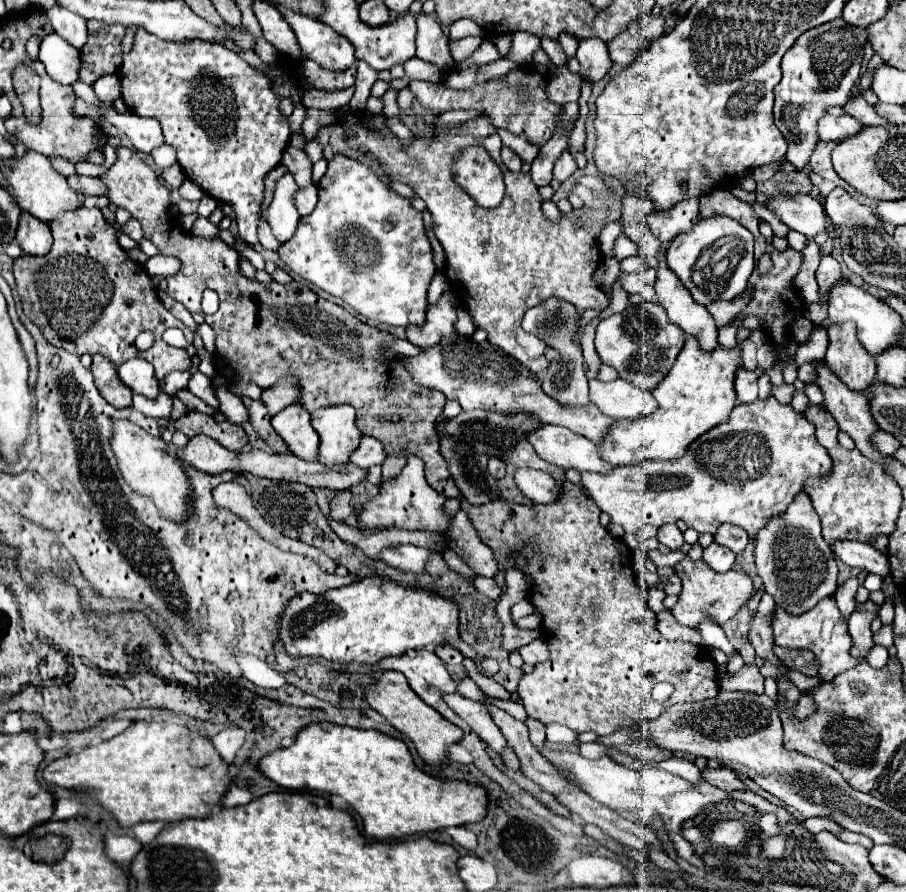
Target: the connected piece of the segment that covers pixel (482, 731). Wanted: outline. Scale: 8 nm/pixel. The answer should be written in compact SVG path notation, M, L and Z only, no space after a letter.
M458 691L444 693L442 699L448 703L448 707L454 713L458 713L458 717L462 717L480 735L480 739L484 739L496 753L502 753L502 749L506 747L506 739L496 727L496 723L492 721L492 715L484 703L466 699Z

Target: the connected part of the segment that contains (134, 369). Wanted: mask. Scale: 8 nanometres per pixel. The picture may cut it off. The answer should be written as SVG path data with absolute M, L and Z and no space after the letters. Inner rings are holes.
M128 359L124 365L118 367L118 375L138 395L156 399L160 393L160 385L154 375L154 369L144 359Z

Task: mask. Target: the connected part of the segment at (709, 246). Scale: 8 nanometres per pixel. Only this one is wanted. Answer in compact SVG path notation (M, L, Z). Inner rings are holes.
M708 217L696 221L690 231L674 237L666 251L668 267L680 277L696 303L710 305L730 301L748 285L754 269L754 239L748 229L728 217Z

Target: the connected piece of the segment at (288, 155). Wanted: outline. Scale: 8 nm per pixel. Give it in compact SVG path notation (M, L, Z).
M288 145L280 163L286 167L288 173L294 175L294 181L298 183L298 187L312 185L312 161L304 153L304 149Z

